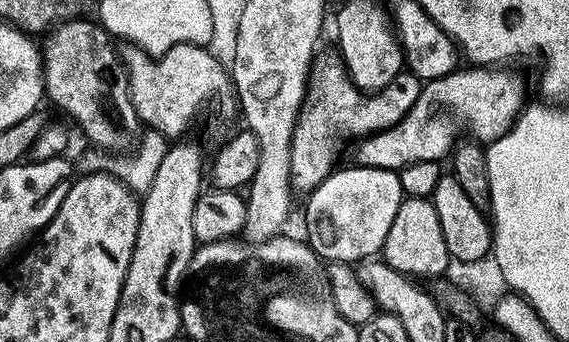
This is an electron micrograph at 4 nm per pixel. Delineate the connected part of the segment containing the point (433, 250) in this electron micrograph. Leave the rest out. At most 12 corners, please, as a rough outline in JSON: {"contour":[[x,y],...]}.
{"contour":[[404,197],[381,258],[415,280],[452,257],[430,197]]}

